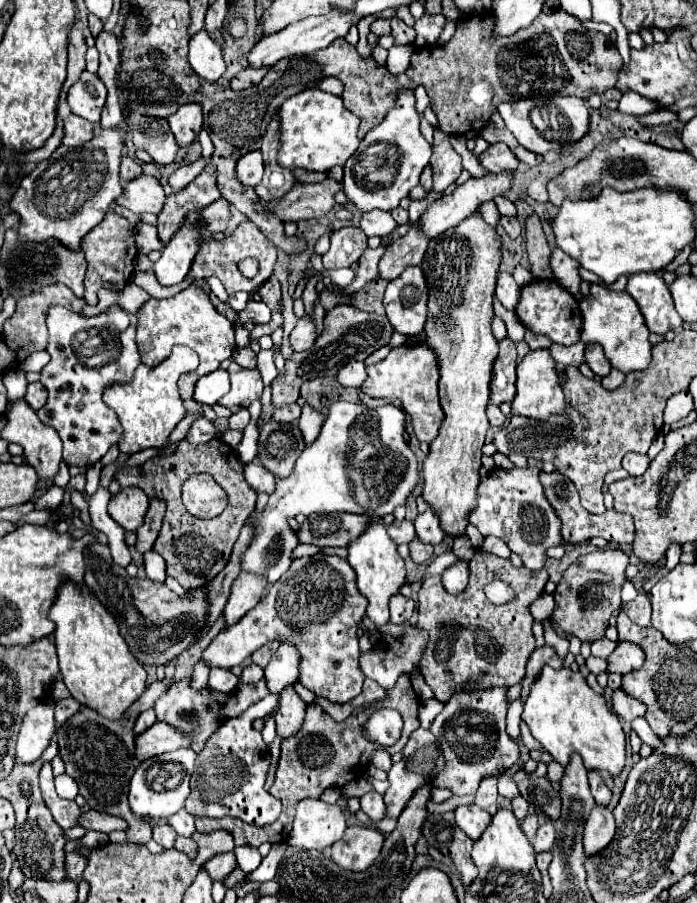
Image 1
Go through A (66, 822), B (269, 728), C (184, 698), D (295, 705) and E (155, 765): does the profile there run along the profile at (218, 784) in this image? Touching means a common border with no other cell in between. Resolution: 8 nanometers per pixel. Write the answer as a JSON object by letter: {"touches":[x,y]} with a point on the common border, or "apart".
{"A":"apart","B":{"touches":[263,739]},"C":{"touches":[230,717]},"D":{"touches":[277,702]},"E":{"touches":[189,780]}}

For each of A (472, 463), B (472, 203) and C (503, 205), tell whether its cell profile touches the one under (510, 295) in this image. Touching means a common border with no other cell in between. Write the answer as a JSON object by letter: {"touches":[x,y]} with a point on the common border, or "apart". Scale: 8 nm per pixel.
{"A":{"touches":[495,284]},"B":"apart","C":"apart"}

